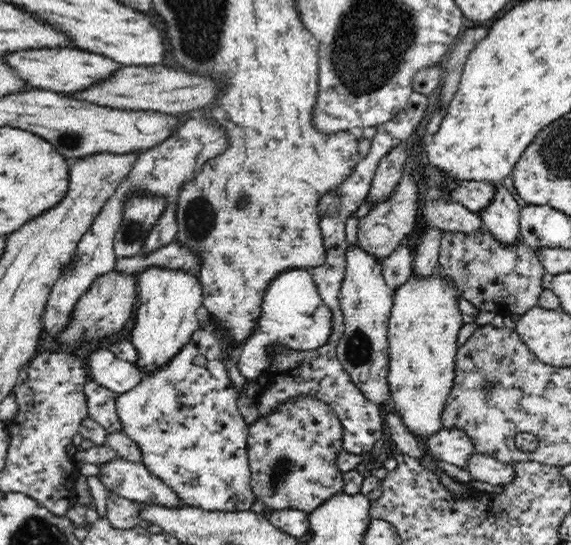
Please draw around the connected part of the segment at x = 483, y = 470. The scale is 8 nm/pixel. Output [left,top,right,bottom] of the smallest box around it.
[467,453,516,486]

